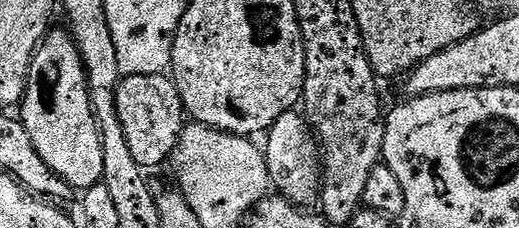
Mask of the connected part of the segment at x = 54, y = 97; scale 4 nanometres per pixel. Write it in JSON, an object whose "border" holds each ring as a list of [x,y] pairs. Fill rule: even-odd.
{"border":[[[51,30],[30,66],[30,84],[20,104],[20,118],[36,145],[36,153],[71,188],[85,189],[102,182],[104,149],[98,118],[90,100],[86,65],[78,42],[69,30]]]}

